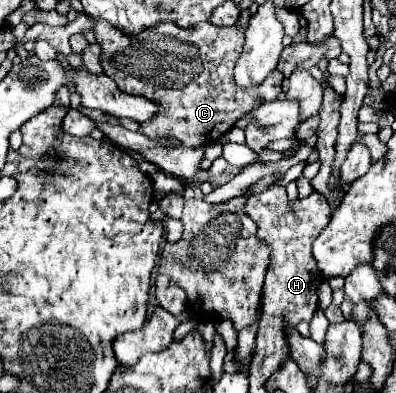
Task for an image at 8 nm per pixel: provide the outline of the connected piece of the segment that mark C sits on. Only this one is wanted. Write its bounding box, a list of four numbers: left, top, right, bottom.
[92,17,282,147]

